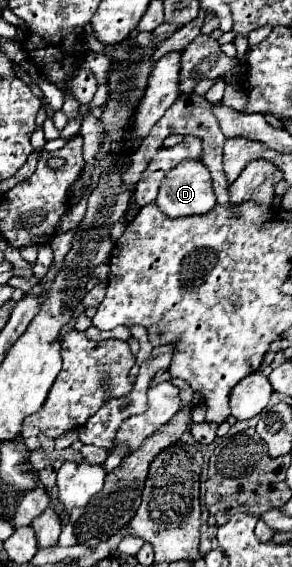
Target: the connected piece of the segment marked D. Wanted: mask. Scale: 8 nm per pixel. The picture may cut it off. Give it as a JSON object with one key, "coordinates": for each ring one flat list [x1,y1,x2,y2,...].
{"coordinates":[[180,162,160,184,158,208,170,218,204,216,216,206,210,172,202,162]]}

